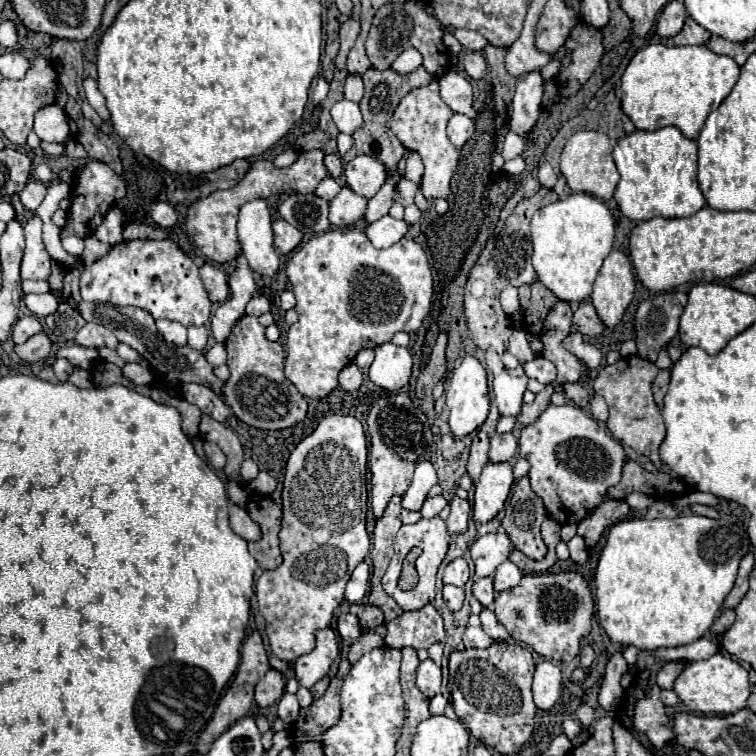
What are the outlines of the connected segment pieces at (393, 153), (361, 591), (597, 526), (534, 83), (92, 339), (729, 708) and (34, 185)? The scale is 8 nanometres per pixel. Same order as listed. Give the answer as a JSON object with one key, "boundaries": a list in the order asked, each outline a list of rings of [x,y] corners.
{"boundaries":[[[[424,66],[416,68],[414,72],[410,74],[398,74],[394,72],[392,68],[388,70],[376,70],[376,68],[370,68],[362,74],[362,80],[366,84],[366,92],[360,100],[360,110],[362,110],[362,116],[364,116],[364,124],[362,128],[358,128],[352,138],[354,138],[354,146],[350,150],[352,156],[358,156],[358,154],[366,154],[366,156],[374,156],[376,160],[382,160],[382,164],[386,166],[388,170],[388,176],[392,176],[392,172],[396,170],[400,158],[404,156],[404,146],[400,144],[400,140],[396,136],[392,136],[390,128],[388,128],[388,122],[392,118],[392,112],[396,110],[398,102],[402,96],[406,96],[410,90],[414,88],[420,88],[420,86],[426,86],[434,80],[434,76],[430,76]]],[[[362,562],[360,566],[356,566],[356,570],[352,572],[350,582],[346,584],[346,592],[344,598],[350,604],[356,604],[360,600],[364,600],[364,596],[368,594],[368,580],[370,580],[370,566],[366,562]]],[[[608,498],[588,518],[584,518],[578,524],[578,536],[584,538],[586,546],[594,546],[600,540],[600,534],[608,526],[624,520],[628,514],[630,514],[630,508],[624,500],[610,500]]],[[[540,70],[530,72],[524,80],[518,82],[516,94],[512,100],[512,116],[508,122],[508,130],[526,138],[538,122],[540,102],[542,102],[544,82]]],[[[88,322],[76,334],[76,342],[80,346],[86,346],[86,348],[102,348],[102,346],[116,348],[118,346],[118,340],[116,340],[116,336],[114,336],[112,330],[104,328],[102,324],[92,324],[92,322]]],[[[722,652],[710,656],[708,660],[690,662],[674,682],[674,692],[690,712],[700,714],[734,714],[746,706],[750,696],[748,672],[736,660],[724,656]]],[[[28,180],[26,186],[24,186],[24,190],[20,192],[20,200],[22,200],[22,204],[28,210],[34,212],[42,204],[44,194],[46,194],[46,184],[42,184],[38,180]]]]}

